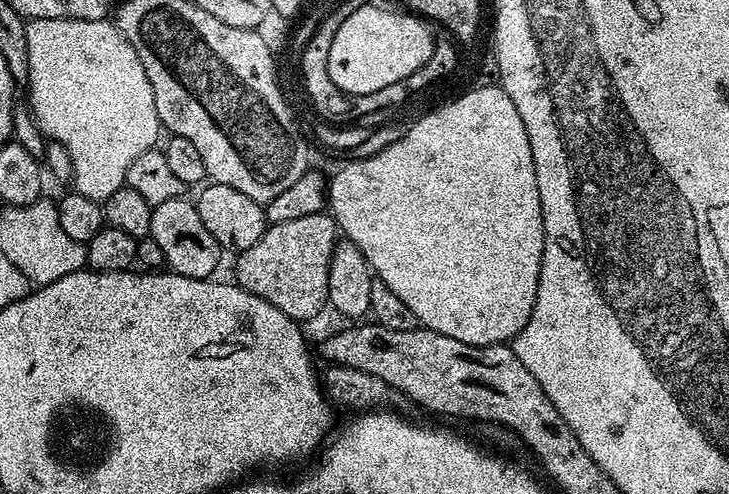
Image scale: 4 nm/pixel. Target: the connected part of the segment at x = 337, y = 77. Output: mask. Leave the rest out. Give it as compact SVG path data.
M369 2L342 22L331 43L328 64L335 86L350 95L372 94L414 74L427 62L432 54L433 29L421 17L404 12L391 12Z

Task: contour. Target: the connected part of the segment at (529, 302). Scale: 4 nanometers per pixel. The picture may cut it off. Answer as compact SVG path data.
M475 92L474 94L466 94L459 102L436 107L432 112L419 117L417 121L405 130L397 141L394 141L382 150L378 150L372 156L349 159L347 163L348 165L345 168L338 169L328 180L327 207L330 209L332 219L336 222L337 229L342 233L343 239L348 240L354 246L358 246L358 250L364 256L364 261L372 269L375 279L382 281L386 286L390 286L390 290L394 290L394 294L398 294L398 298L402 298L402 302L406 302L406 306L410 306L410 310L414 310L417 321L423 327L434 330L438 334L446 334L446 338L458 338L458 342L466 342L474 346L508 344L515 340L516 335L522 330L522 326L526 326L526 322L530 322L530 314L534 310L534 298L538 294L538 278L540 277L542 250L544 249L544 223L542 222L542 202L538 198L538 178L534 174L534 158L530 154L530 142L526 138L526 126L522 126L522 118L518 118L518 110L514 110L514 102L510 102L508 95L505 92Z

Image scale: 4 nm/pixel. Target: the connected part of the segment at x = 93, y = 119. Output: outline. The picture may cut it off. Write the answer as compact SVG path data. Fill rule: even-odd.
M46 18L28 20L28 100L36 124L49 141L56 141L69 151L73 162L71 187L86 198L103 202L114 190L125 187L130 162L146 150L157 147L162 125L154 106L154 90L146 70L130 42L111 19L63 20Z

